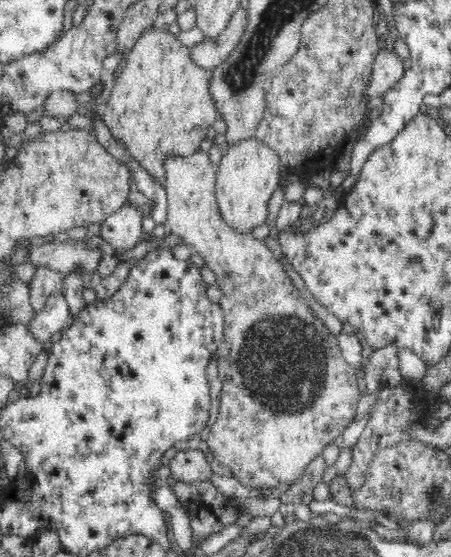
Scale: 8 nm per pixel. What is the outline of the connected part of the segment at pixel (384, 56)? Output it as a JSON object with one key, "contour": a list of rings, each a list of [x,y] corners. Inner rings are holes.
{"contour":[[[380,50],[374,60],[369,86],[365,92],[369,95],[369,100],[383,96],[405,74],[405,67],[405,62],[395,51]]]}

